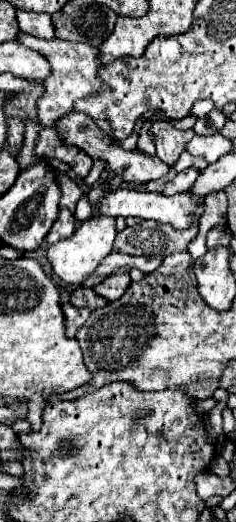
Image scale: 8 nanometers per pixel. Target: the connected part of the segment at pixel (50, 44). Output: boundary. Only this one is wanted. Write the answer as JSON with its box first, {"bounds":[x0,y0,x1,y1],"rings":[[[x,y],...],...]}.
{"bounds":[16,31,100,127],"rings":[[[18,31],[16,41],[22,43],[24,47],[36,49],[42,57],[48,59],[52,73],[44,81],[44,95],[36,103],[36,119],[40,119],[42,127],[52,127],[56,119],[62,115],[70,113],[74,109],[74,101],[94,95],[100,89],[100,79],[98,79],[98,49],[88,45],[88,43],[72,43],[72,41],[62,41],[62,39],[38,39],[34,35],[24,35]]]}

